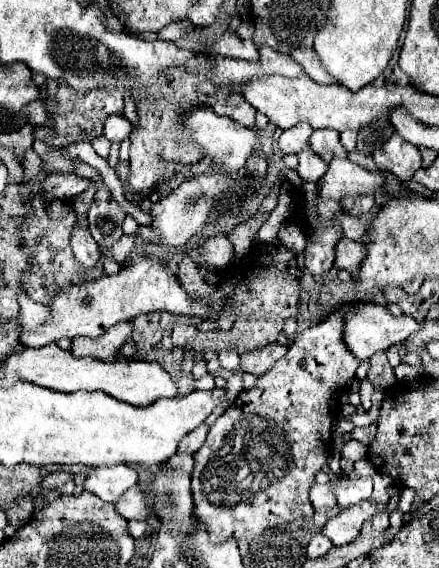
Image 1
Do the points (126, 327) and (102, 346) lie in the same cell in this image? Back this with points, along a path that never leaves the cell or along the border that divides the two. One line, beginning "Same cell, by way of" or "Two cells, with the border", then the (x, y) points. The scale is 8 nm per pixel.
Same cell, by way of (112, 337)

